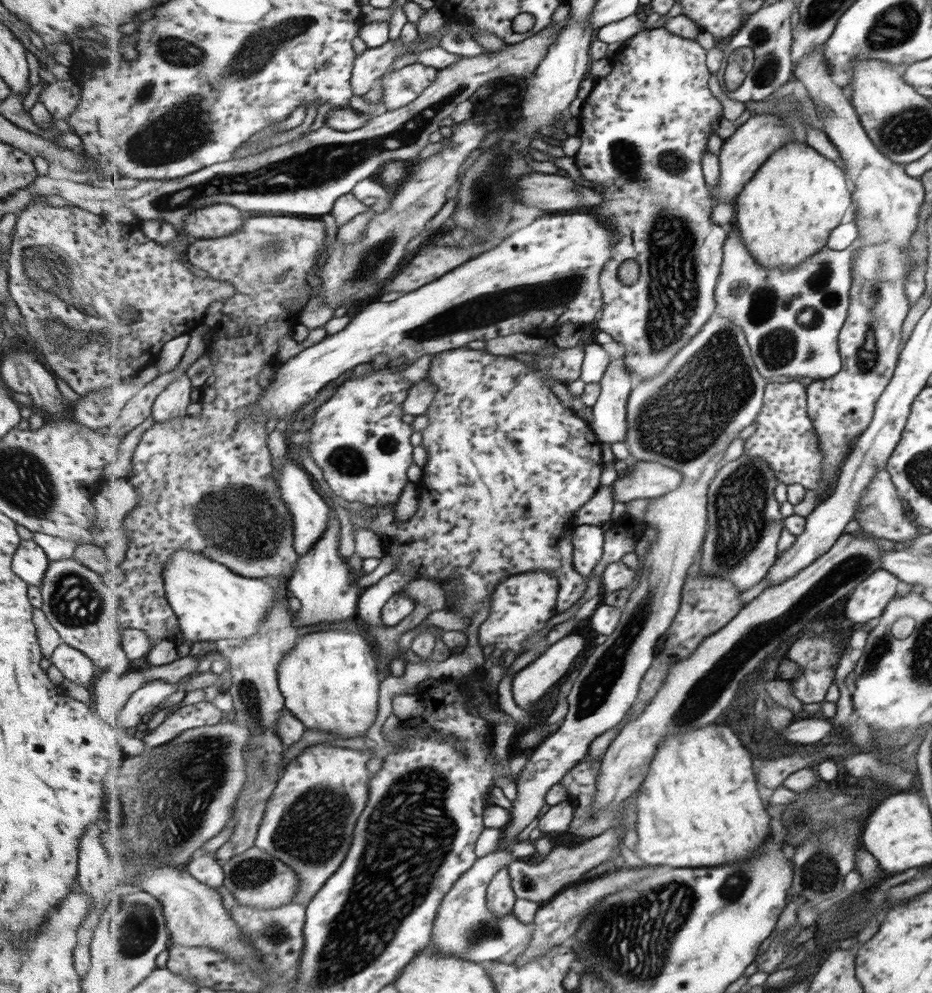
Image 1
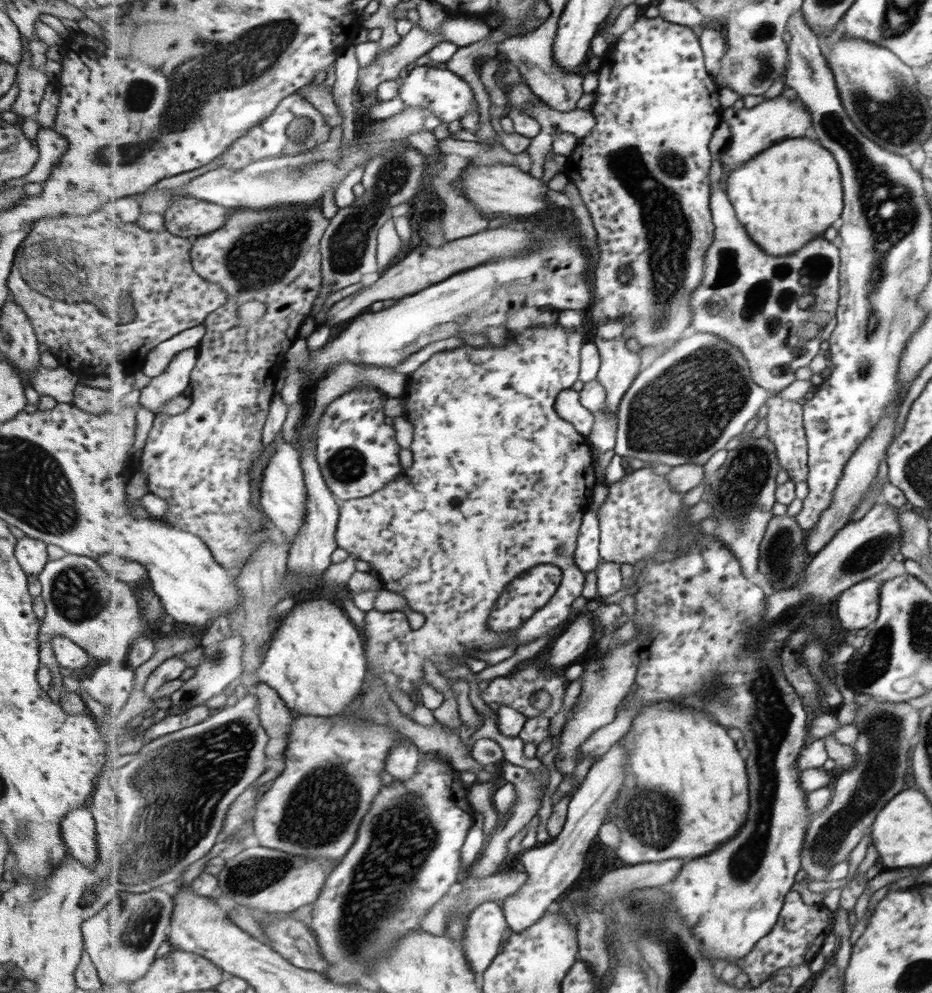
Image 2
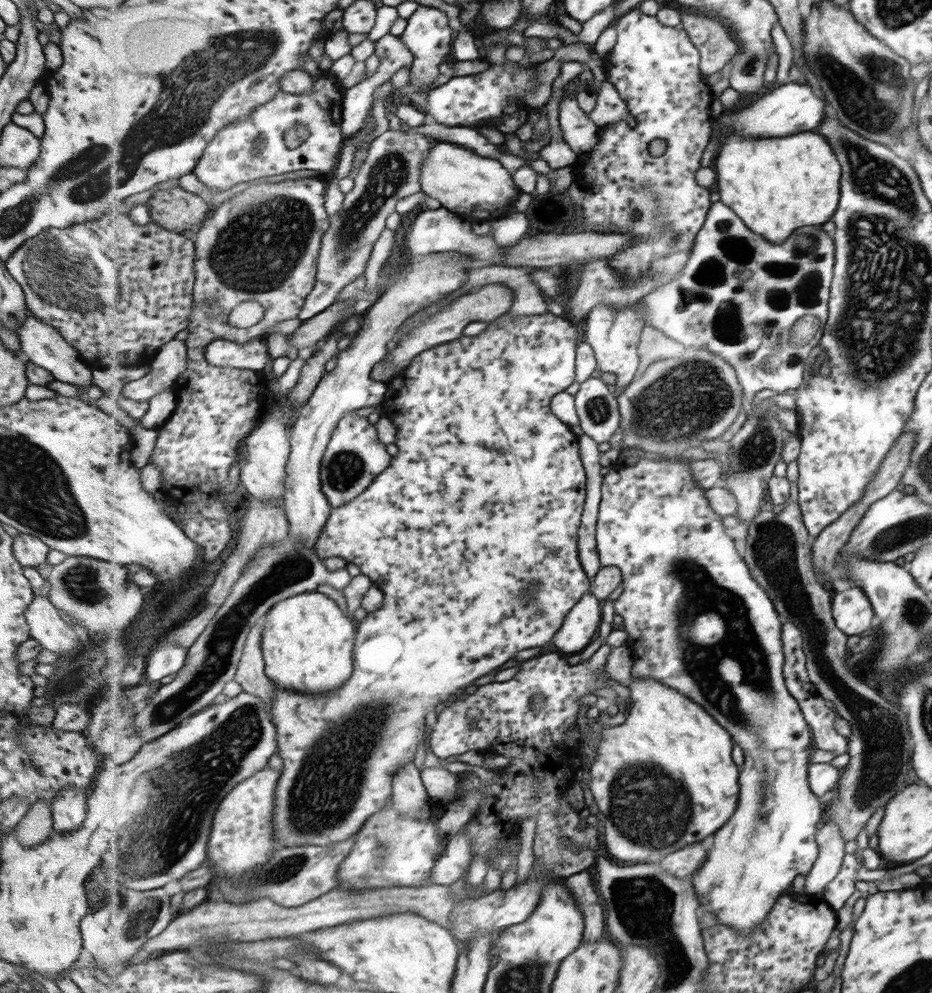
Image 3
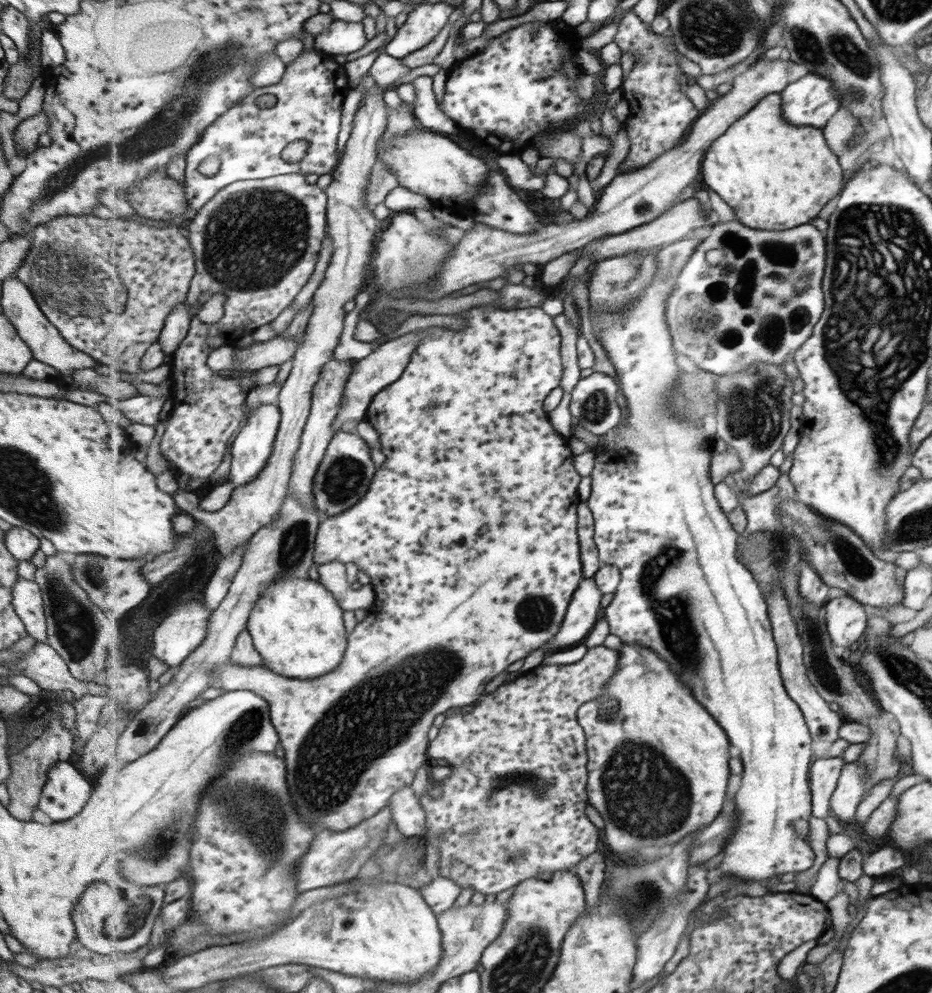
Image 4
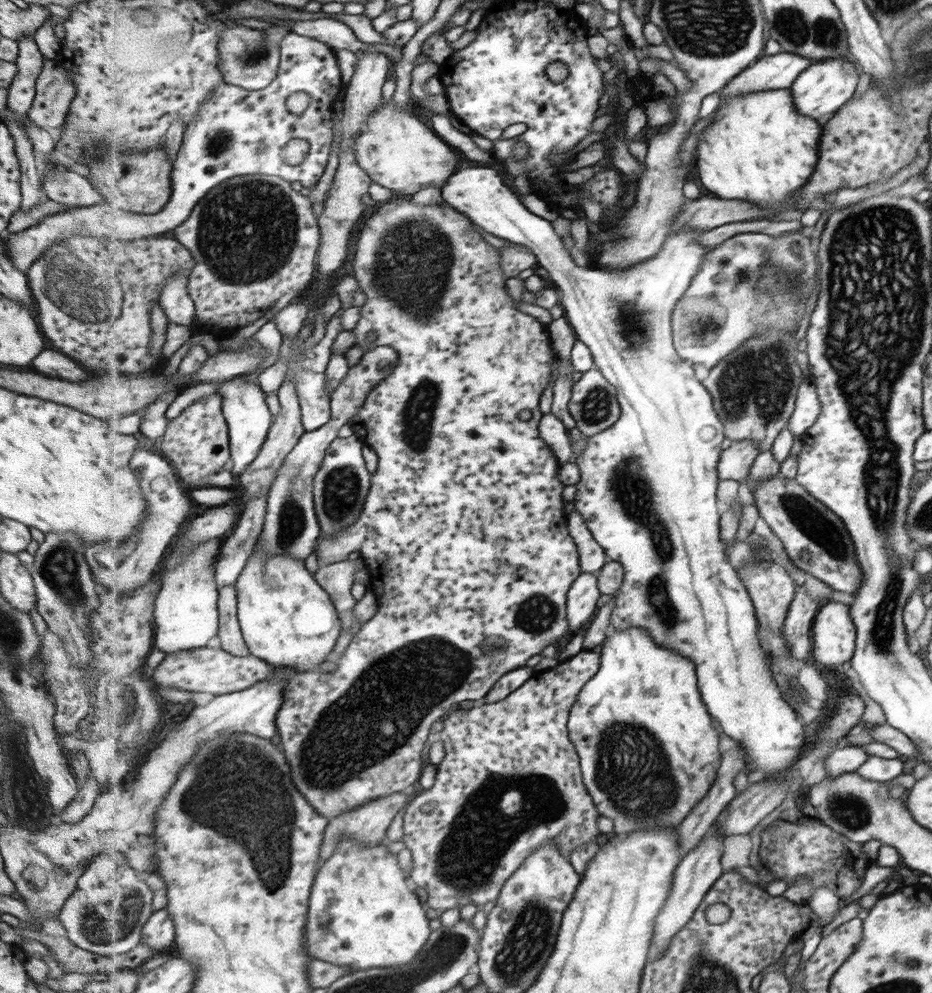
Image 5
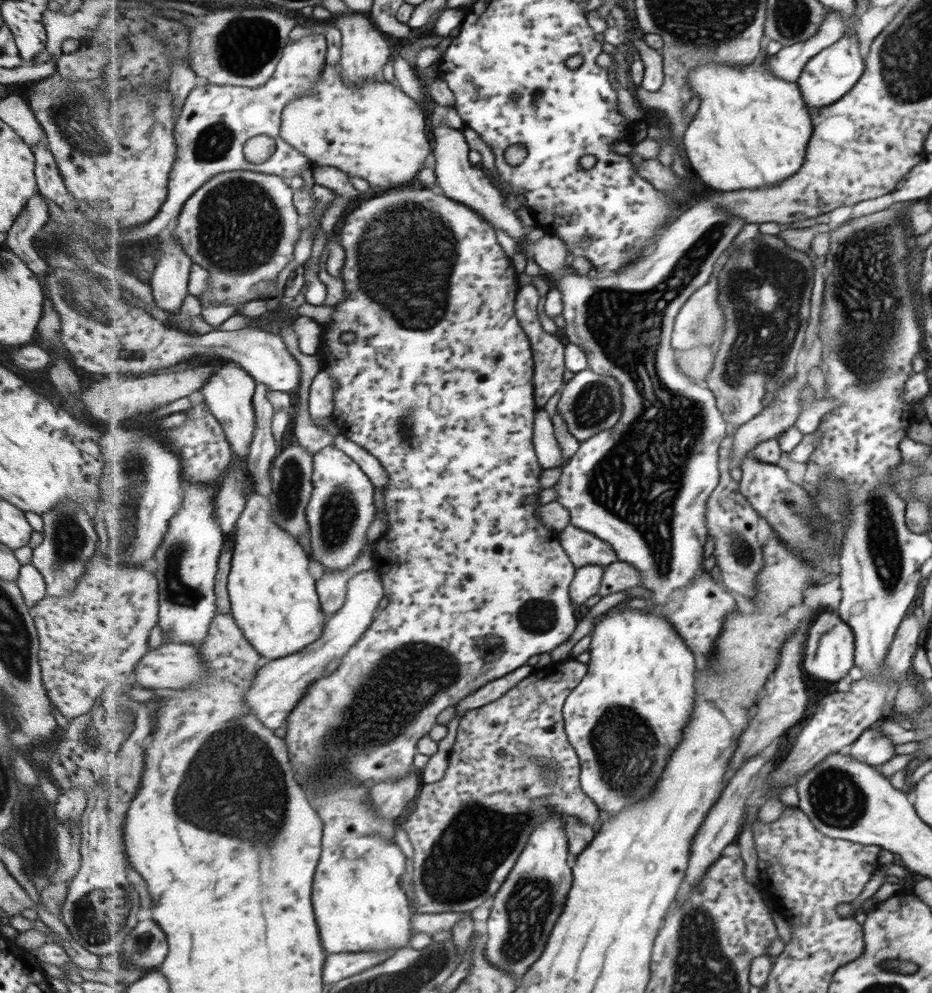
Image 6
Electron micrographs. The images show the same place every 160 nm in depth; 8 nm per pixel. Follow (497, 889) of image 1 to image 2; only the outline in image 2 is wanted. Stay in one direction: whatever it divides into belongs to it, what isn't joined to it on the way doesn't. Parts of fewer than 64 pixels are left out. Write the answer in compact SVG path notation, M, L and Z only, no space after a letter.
M501 900L485 902L470 914L461 943L473 972L484 973L493 964L509 927Z

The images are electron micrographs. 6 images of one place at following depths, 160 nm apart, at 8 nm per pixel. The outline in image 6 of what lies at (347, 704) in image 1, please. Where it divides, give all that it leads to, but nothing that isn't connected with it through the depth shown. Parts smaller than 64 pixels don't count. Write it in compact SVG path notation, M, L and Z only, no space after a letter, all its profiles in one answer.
M257 492L249 495L248 507L237 521L231 538L234 551L228 590L233 604L232 614L245 638L258 650L264 662L293 656L313 642L320 641L325 636L325 626L330 617L321 609L316 585L318 580L309 572L311 554L305 552L297 539L274 519L270 497Z

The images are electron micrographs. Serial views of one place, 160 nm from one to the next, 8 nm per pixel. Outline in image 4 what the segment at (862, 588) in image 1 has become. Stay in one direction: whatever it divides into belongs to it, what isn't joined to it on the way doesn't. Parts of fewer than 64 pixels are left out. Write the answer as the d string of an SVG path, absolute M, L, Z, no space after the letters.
M841 596L827 600L822 607L827 635L839 651L849 648L867 628L866 615L859 601Z

